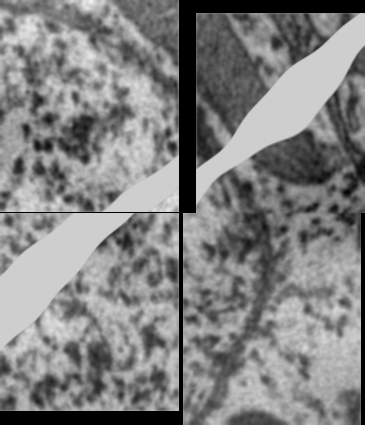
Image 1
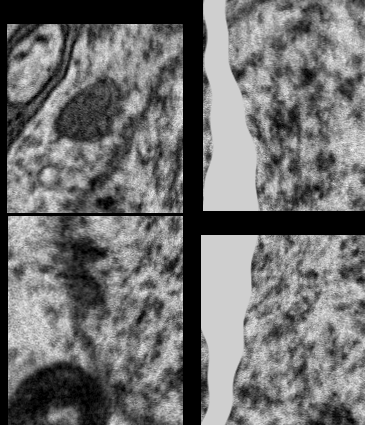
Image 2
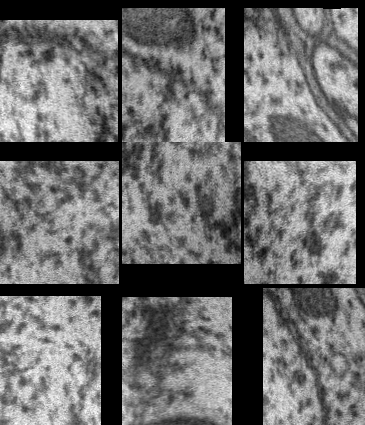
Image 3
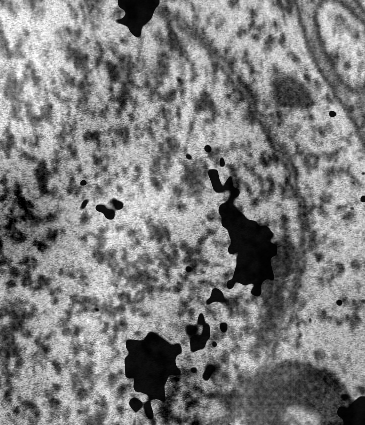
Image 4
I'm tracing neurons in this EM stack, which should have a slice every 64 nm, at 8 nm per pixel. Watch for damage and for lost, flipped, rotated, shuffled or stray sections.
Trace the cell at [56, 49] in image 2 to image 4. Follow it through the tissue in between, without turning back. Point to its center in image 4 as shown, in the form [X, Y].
[345, 40]

